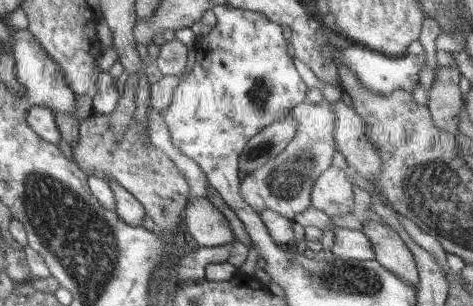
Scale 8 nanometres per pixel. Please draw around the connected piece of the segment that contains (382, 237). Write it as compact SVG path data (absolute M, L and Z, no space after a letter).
M365 221L363 223L363 235L367 237L371 249L373 249L373 261L407 281L411 287L417 289L419 277L417 277L417 265L413 261L413 255L407 251L399 235L377 221Z

